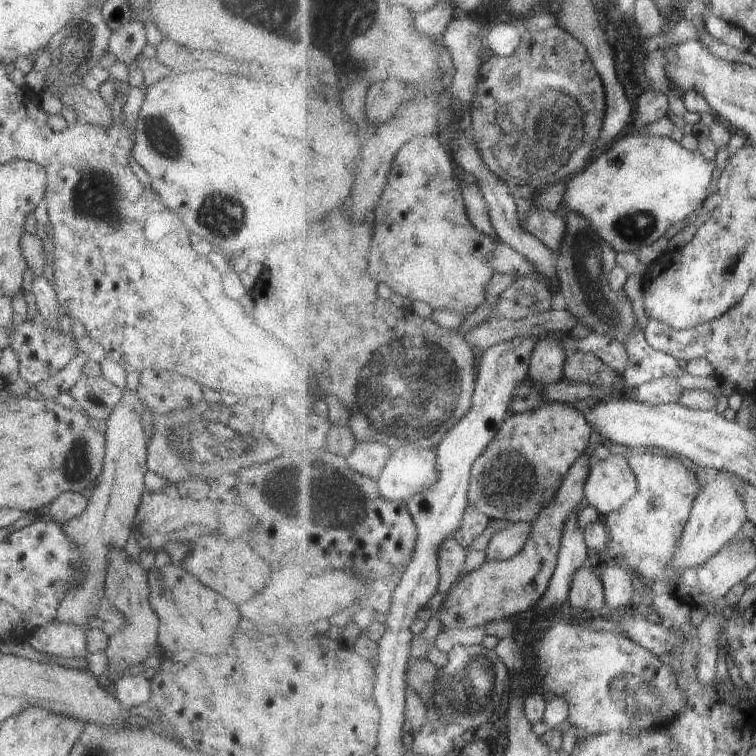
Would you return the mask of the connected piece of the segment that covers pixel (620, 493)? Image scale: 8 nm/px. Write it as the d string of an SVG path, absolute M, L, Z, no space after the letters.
M610 454L610 456L593 466L593 470L588 480L585 494L586 503L593 505L600 513L610 515L612 512L620 510L626 502L638 492L640 484L634 474L629 458L622 454Z

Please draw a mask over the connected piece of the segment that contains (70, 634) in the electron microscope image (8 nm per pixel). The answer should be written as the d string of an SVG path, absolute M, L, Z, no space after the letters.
M55 618L47 626L38 628L28 640L36 652L72 659L88 656L85 632Z

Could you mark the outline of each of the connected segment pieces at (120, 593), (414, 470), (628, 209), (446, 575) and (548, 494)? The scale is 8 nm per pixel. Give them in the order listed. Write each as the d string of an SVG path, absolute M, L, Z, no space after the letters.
M112 547L109 550L105 569L105 599L116 608L125 619L125 624L109 638L106 659L112 670L126 670L129 666L143 663L147 656L156 655L157 629L159 619L149 604L148 570L141 566L140 560L128 558L124 548Z
M409 448L396 450L382 478L382 496L393 502L410 502L417 495L430 491L441 478L437 455L432 450Z
M625 134L610 149L601 151L589 164L586 171L567 182L565 200L558 207L568 208L572 213L584 216L592 222L599 236L618 255L624 252L637 253L660 240L674 224L694 216L694 210L702 208L702 200L714 180L715 162L708 162L702 152L692 152L674 138L657 135Z
M451 537L441 547L440 566L442 575L442 592L447 594L458 576L466 570L467 549L460 544L456 537Z
M546 403L538 409L512 414L493 445L476 462L473 469L470 498L474 507L494 521L535 524L547 507L557 500L565 479L589 450L595 427L577 407L566 403Z

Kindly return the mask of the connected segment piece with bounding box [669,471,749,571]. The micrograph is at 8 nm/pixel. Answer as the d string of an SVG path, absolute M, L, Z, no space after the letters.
M718 472L716 476L708 477L707 484L698 498L698 506L694 508L694 518L686 528L686 538L682 538L682 546L678 546L678 554L674 562L670 562L674 571L705 566L714 556L722 553L725 547L734 541L736 534L749 521L741 488L748 483L735 473Z

